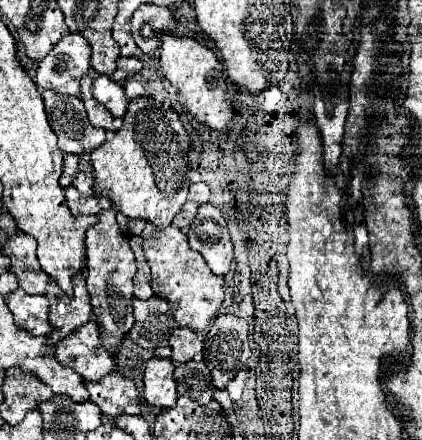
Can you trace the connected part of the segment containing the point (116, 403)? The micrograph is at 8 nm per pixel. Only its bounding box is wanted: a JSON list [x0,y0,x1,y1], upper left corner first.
[84,372,148,414]

